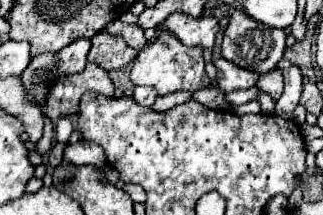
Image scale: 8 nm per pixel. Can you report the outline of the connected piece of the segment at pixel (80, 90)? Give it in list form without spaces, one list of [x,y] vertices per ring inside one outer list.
[[[86,63],[86,69],[76,75],[68,75],[68,79],[58,79],[44,105],[44,113],[58,121],[60,117],[70,117],[78,113],[78,105],[84,93],[94,91],[96,95],[114,95],[114,85],[108,73],[94,63]]]

